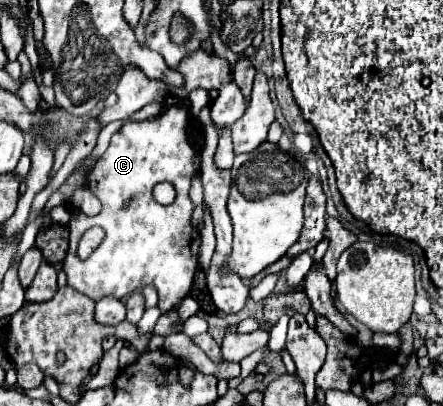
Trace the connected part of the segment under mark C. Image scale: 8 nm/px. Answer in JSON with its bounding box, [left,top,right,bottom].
[64,107,200,313]

